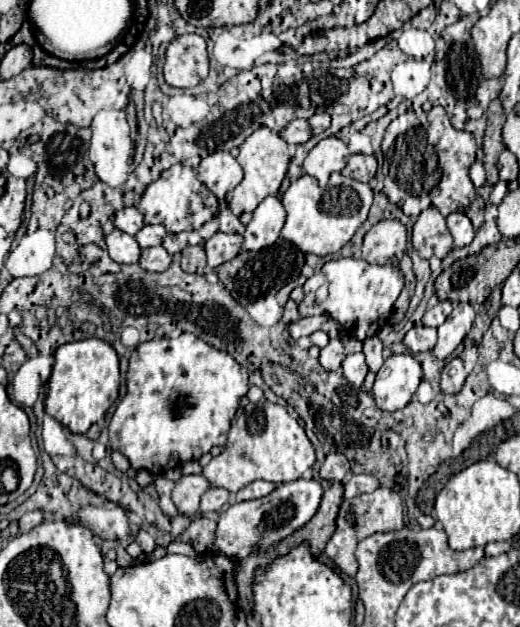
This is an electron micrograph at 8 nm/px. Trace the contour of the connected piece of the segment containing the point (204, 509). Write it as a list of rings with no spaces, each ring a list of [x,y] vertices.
[[[211,486],[211,488],[201,496],[201,514],[215,514],[215,512],[219,512],[227,502],[229,502],[229,492],[227,492],[225,488],[215,488],[215,486]]]

